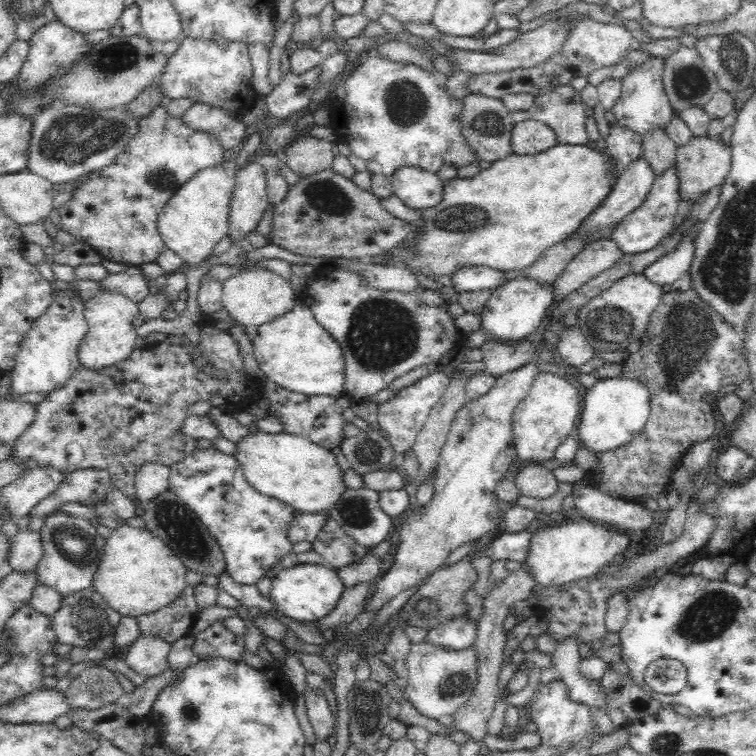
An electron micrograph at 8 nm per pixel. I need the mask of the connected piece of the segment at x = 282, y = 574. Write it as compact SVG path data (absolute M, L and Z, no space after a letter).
M301 563L290 565L288 568L279 569L278 575L271 580L272 589L269 596L276 610L288 618L303 622L316 621L334 610L346 588L344 583L340 581L336 569L326 564Z

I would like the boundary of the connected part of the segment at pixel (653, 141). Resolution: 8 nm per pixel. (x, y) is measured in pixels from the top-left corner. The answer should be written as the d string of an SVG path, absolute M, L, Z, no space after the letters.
M650 130L643 135L643 157L650 164L655 177L675 164L677 144L665 130Z

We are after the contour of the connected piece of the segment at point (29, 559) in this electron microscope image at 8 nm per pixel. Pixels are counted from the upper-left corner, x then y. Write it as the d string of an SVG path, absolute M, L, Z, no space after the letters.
M26 528L19 530L11 538L7 559L13 571L30 572L30 570L35 570L43 553L39 532L32 532Z

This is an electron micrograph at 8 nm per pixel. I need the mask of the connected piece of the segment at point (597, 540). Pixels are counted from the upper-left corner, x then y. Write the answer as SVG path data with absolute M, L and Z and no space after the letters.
M570 522L533 533L523 566L532 573L537 587L560 587L576 580L595 576L604 565L626 550L628 535L601 522Z

